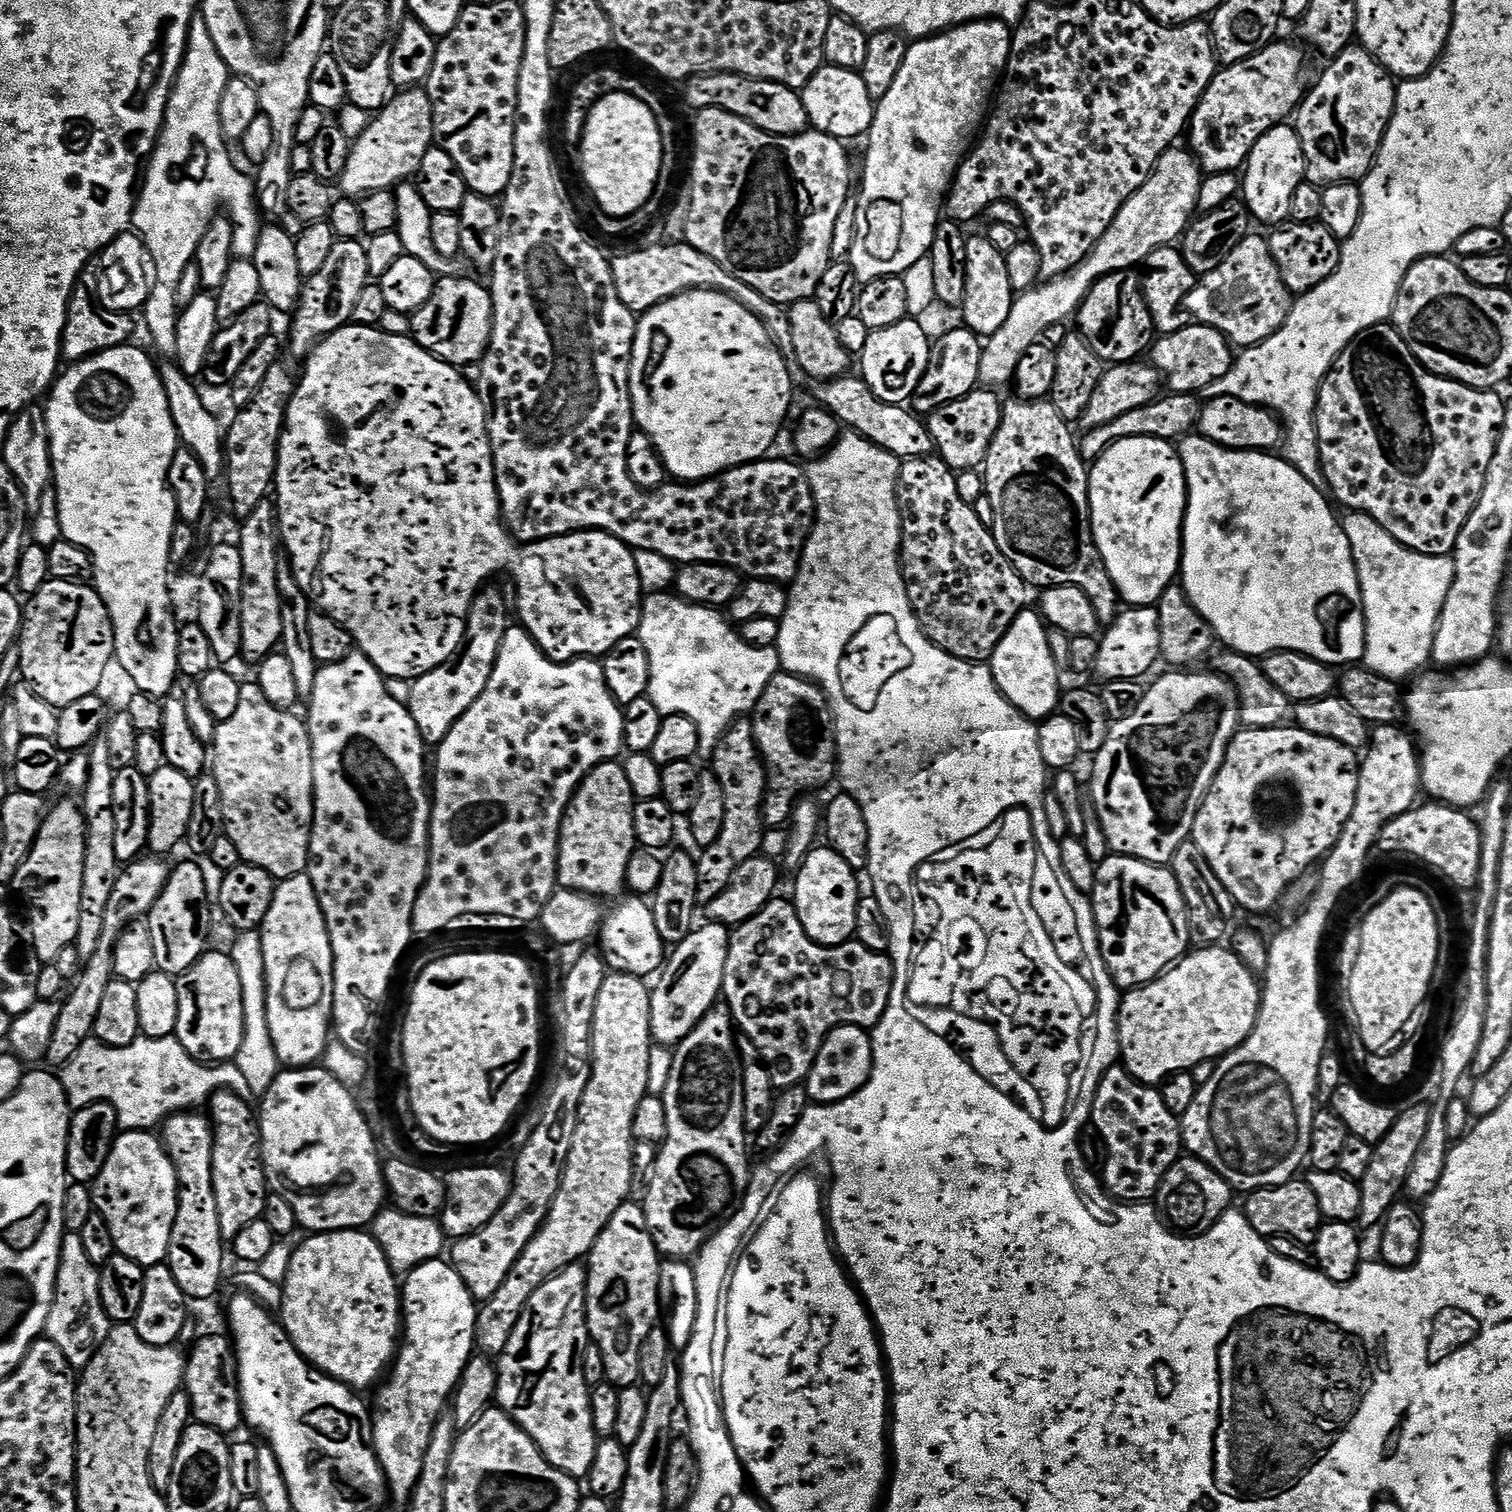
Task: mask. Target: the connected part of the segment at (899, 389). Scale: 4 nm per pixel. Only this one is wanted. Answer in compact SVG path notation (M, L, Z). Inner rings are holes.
M909 318L865 335L860 356L858 352L858 372L882 402L907 405L918 390L918 382L922 382L922 374L926 374L933 341L928 340L928 332L920 323L919 319Z

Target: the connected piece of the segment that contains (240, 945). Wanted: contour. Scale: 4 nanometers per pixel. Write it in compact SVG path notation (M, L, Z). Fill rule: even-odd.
M239 933L232 952L234 966L238 966L238 979L242 982L242 1010L244 1011L244 1041L234 1063L242 1070L247 1085L256 1098L262 1098L270 1090L272 1078L278 1071L275 1046L272 1044L270 1026L267 1025L267 990L265 988L263 946L261 933Z

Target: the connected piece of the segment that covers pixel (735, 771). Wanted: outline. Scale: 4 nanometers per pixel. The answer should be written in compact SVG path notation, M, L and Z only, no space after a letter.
M747 719L737 720L720 739L715 754L710 757L710 770L717 776L724 791L725 821L718 840L703 849L699 853L701 856L698 856L696 899L704 906L718 898L722 890L726 890L734 870L738 870L738 866L742 866L742 862L746 862L751 856L757 855L764 841L764 793L770 787L770 772L764 757L760 755L756 735L752 733L752 725Z

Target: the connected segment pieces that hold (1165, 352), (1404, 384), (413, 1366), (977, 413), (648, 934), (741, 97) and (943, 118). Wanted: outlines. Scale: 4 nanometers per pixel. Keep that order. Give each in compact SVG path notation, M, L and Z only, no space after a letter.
M1195 322L1177 332L1161 335L1150 348L1152 367L1160 371L1163 383L1167 387L1169 384L1172 387L1169 389L1173 393L1203 393L1204 388L1210 386L1210 382L1218 382L1218 378L1222 378L1222 374L1226 374L1232 369L1233 359L1233 345L1224 333Z
M1385 322L1368 328L1358 338L1354 338L1342 350L1342 354L1332 363L1332 371L1320 384L1320 394L1316 398L1316 433L1318 446L1322 458L1322 468L1328 479L1331 495L1336 495L1335 503L1341 504L1348 512L1364 512L1374 518L1387 532L1402 546L1414 550L1418 554L1431 556L1452 556L1456 550L1458 534L1462 534L1462 526L1466 526L1466 518L1474 514L1474 506L1478 506L1478 498L1482 498L1482 486L1486 486L1486 470L1490 470L1490 461L1494 459L1494 450L1498 446L1500 431L1504 425L1504 409L1506 401L1496 390L1471 388L1448 376L1440 376L1424 367L1410 350L1410 346L1398 334L1398 330L1391 323Z
M437 1258L426 1262L403 1277L402 1343L390 1365L389 1380L385 1379L379 1385L380 1393L376 1396L376 1408L374 1404L372 1412L372 1447L380 1460L393 1501L408 1502L418 1484L423 1458L434 1444L432 1431L440 1420L440 1411L449 1407L462 1370L474 1354L477 1311L478 1301L472 1297L466 1282L462 1282L458 1270L454 1270L447 1259Z
M977 390L927 416L926 423L936 443L936 452L956 472L979 469L988 457L994 434L998 434L998 426L1002 422L1002 400L996 395L992 390Z
M628 894L613 912L605 915L600 923L599 940L599 951L612 972L629 972L632 976L649 978L655 977L666 963L666 945L662 934L658 934L658 926L654 924L652 905L635 894Z
M715 72L688 77L686 87L688 87L688 104L692 110L701 108L726 110L758 126L758 130L775 136L796 136L800 132L809 131L810 125L803 95L797 89L788 88L785 84L755 80L729 72Z
M972 20L969 24L960 24L956 28L949 28L947 32L938 32L934 36L925 36L909 43L908 53L902 62L902 70L898 70L898 78L894 78L894 83L890 85L886 98L882 98L876 104L876 117L872 119L872 128L866 134L868 161L864 164L864 185L861 188L859 185L858 188L858 199L856 200L858 226L854 236L854 246L850 253L852 269L855 270L856 276L861 282L883 276L903 276L906 270L910 270L910 266L914 266L914 262L918 262L923 256L931 253L936 226L942 219L942 209L946 204L948 189L952 187L952 179L956 176L957 170L960 169L960 161L968 155L973 147L974 141L989 115L990 101L1001 83L1004 68L1008 65L1008 56L1012 53L1012 34L1013 29L1009 25L1003 24L1001 20Z

